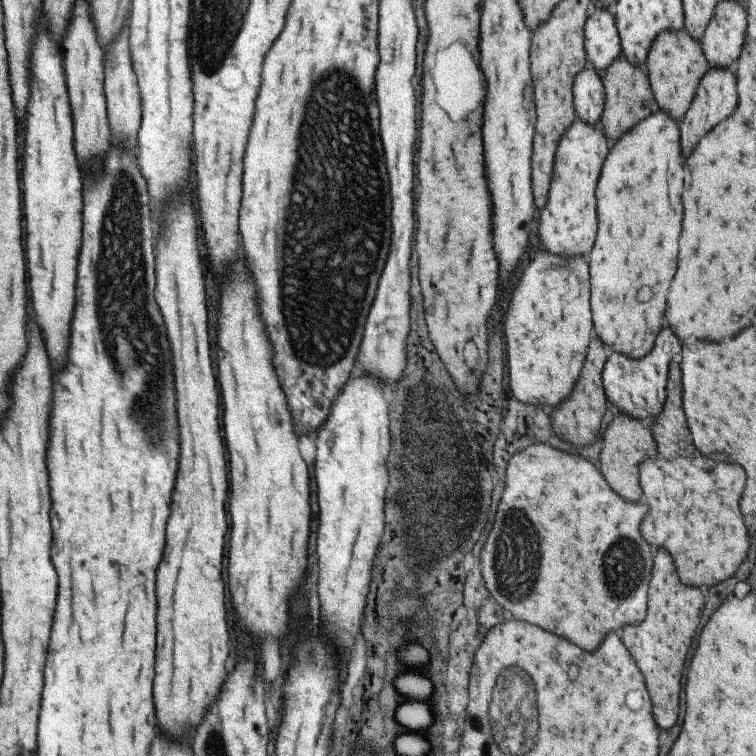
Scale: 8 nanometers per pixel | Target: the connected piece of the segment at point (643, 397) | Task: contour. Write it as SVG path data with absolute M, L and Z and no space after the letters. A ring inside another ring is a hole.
M661 330L655 346L642 358L630 359L622 354L611 354L602 366L602 387L608 406L613 412L630 416L649 424L663 411L666 399L668 364L681 348L669 330Z

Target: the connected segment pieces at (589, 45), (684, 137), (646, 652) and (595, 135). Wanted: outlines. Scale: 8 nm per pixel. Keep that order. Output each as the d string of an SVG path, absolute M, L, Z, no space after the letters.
M597 6L584 22L584 51L587 64L597 73L621 56L620 40L614 18L606 9Z
M711 70L704 73L698 88L695 89L694 99L691 101L690 107L685 112L681 124L679 124L679 144L681 144L681 156L687 158L693 150L693 146L699 142L699 138L709 132L717 122L729 118L735 110L735 102L737 102L737 96L735 96L735 78L729 70Z
M657 550L657 556L653 558L651 578L649 578L647 616L641 624L623 628L621 642L625 644L627 652L631 654L631 660L637 664L645 680L645 686L649 690L649 698L653 704L653 722L661 730L669 730L677 722L681 670L697 630L701 608L703 608L701 592L695 588L683 588L675 576L671 556L663 550Z
M575 119L561 135L554 152L553 174L546 205L535 212L535 231L543 250L559 256L585 256L595 238L595 182L601 164L607 156L605 138L595 130Z

